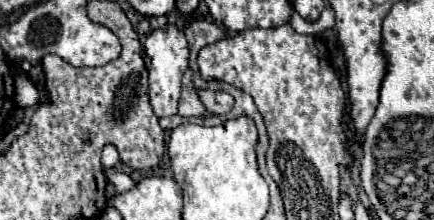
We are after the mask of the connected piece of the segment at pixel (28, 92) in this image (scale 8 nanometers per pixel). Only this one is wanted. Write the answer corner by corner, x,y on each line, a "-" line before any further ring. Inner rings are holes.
20,75
16,79
16,103
20,107
34,107
40,103
40,91
26,75

